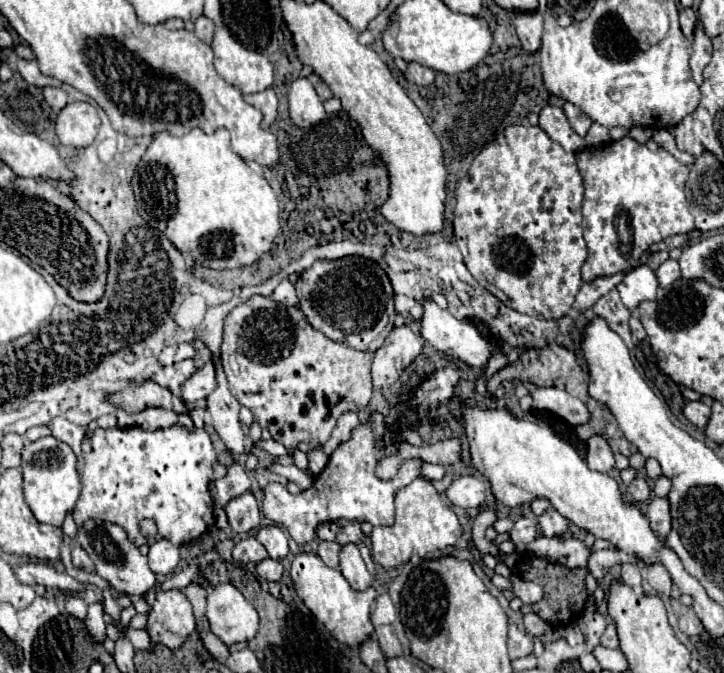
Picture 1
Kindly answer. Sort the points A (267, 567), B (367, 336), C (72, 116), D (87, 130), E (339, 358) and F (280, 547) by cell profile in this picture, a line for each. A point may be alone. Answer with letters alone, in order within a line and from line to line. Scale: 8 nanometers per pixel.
A
B
C D
E
F

